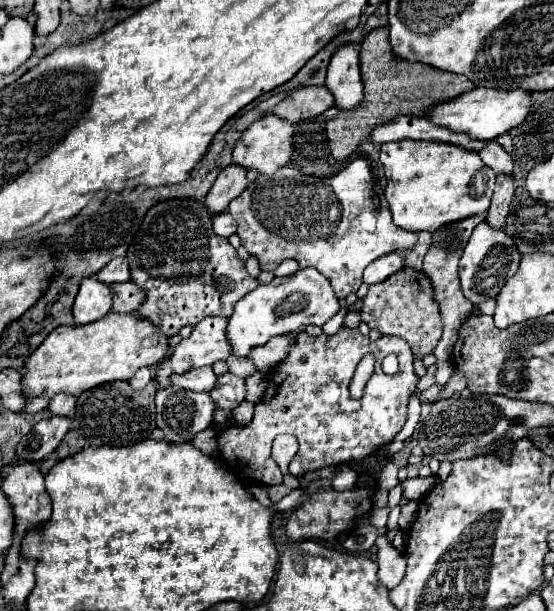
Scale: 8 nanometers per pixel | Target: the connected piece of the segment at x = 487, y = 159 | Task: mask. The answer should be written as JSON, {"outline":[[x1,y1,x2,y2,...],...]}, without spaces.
{"outline":[[488,142,488,150,480,150,480,158,484,160,486,166,490,166,496,174,512,174,512,166,514,166,514,160,512,156,496,142]]}

